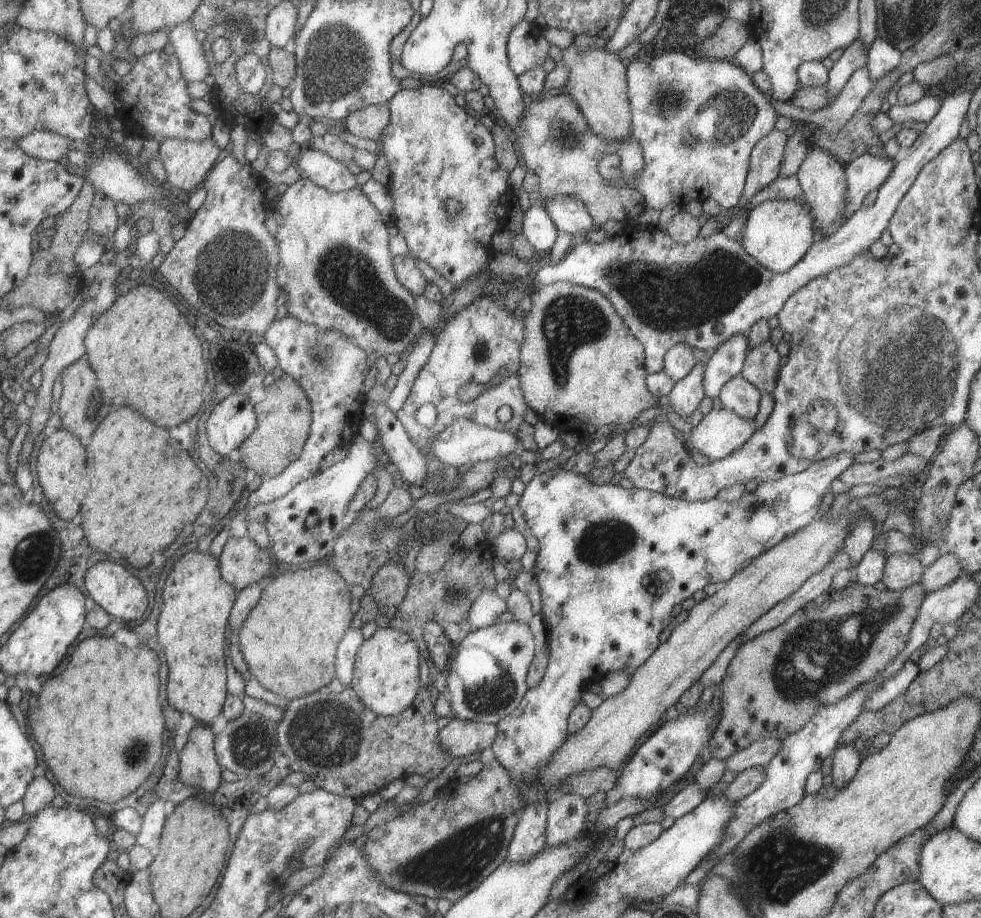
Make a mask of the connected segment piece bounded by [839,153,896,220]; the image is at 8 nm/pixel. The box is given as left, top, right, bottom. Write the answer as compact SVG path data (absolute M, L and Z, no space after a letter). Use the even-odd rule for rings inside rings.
M863 153L851 162L844 164L844 173L847 178L846 208L844 209L844 216L839 220L845 220L853 211L862 206L864 196L871 190L878 189L885 182L885 179L890 176L895 163L891 157L882 155L876 157L869 153Z

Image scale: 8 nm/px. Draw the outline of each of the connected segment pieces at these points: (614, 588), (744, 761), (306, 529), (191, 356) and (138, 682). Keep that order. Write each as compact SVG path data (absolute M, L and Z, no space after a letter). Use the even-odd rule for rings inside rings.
M841 451L840 453L818 460L800 473L787 475L774 481L762 482L762 484L756 486L751 492L745 491L737 500L729 503L722 501L717 496L702 501L686 501L685 499L671 498L660 493L648 491L647 489L638 489L635 487L624 489L618 484L611 483L598 485L591 482L587 475L562 469L561 466L548 471L543 468L543 472L538 472L524 485L524 490L520 495L518 505L523 511L522 515L524 516L526 526L531 531L531 534L536 537L539 545L539 550L536 553L536 561L530 573L538 582L538 587L540 588L540 601L542 602L540 613L545 619L546 628L548 629L548 663L545 674L543 674L543 678L541 678L539 684L530 689L528 688L521 697L519 704L507 716L504 716L495 724L497 734L493 739L493 744L489 748L494 759L503 768L506 768L511 782L516 784L522 797L522 803L525 805L519 813L517 824L508 844L505 860L514 863L527 860L531 855L534 855L546 845L546 812L549 799L544 793L544 788L540 785L540 773L544 771L544 767L551 758L552 753L555 752L555 749L558 749L566 739L568 735L566 729L568 716L571 709L580 701L583 688L589 682L597 683L604 674L613 671L621 671L631 675L658 648L659 640L657 636L671 622L670 610L675 604L679 604L686 598L691 597L693 592L701 590L706 584L729 580L735 572L741 569L752 558L763 554L763 552L775 546L775 544L783 540L788 534L792 534L800 528L807 526L810 522L813 522L819 516L819 503L825 492L829 490L829 483L853 463L852 461L853 455L851 453Z
M766 738L762 741L755 741L749 746L746 746L743 750L732 754L729 758L726 758L726 770L731 772L741 772L746 768L752 766L766 766L772 756L777 754L777 751L782 745L781 740L774 738Z
M355 434L350 438L348 452L343 460L303 479L288 490L287 494L275 500L249 507L244 518L246 522L255 519L267 528L274 561L287 562L291 567L320 562L325 554L332 552L336 538L347 526L351 497L361 481L373 474L378 464L385 470L391 469L391 462L385 452L378 454L372 443Z
M139 282L138 287L119 296L110 309L98 316L86 334L86 347L89 359L79 359L63 370L63 394L58 402L63 428L81 438L85 446L91 444L93 432L115 404L127 406L131 402L131 406L139 408L149 420L155 420L155 424L173 428L189 420L203 402L201 388L205 384L205 362L201 356L201 344L181 316L181 310L163 294L161 288Z
M94 635L83 639L76 646L66 669L60 675L47 680L39 694L31 694L29 699L31 710L28 714L31 716L31 724L35 724L36 740L39 740L38 744L41 744L41 749L45 758L47 758L45 762L49 762L47 766L52 771L55 770L54 775L57 781L67 792L74 796L105 801L106 803L118 803L121 799L126 799L135 791L138 791L146 783L146 780L154 774L163 756L164 736L166 735L166 712L163 712L163 706L159 702L159 686L161 686L159 656L157 656L155 650L151 650L145 644L129 648L129 646L121 646L113 637Z

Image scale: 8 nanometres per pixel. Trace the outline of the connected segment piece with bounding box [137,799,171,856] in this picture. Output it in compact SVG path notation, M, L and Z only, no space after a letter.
M159 799L151 805L144 816L144 825L137 840L140 845L149 847L155 856L161 852L162 836L170 812L170 803L165 799Z

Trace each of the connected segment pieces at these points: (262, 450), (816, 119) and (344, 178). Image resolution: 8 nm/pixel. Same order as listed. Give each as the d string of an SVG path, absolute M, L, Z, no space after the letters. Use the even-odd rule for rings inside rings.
M283 373L265 388L265 398L254 404L255 430L238 446L240 463L255 474L273 476L280 473L291 461L296 461L310 429L311 409L304 390L289 375Z
M866 66L853 71L847 82L840 88L828 105L816 111L804 111L791 104L791 101L771 102L777 116L788 116L795 124L807 123L826 133L836 133L856 111L860 102L872 89Z
M304 145L291 156L303 176L330 193L343 192L356 186L355 176L342 162L331 158L327 153Z

